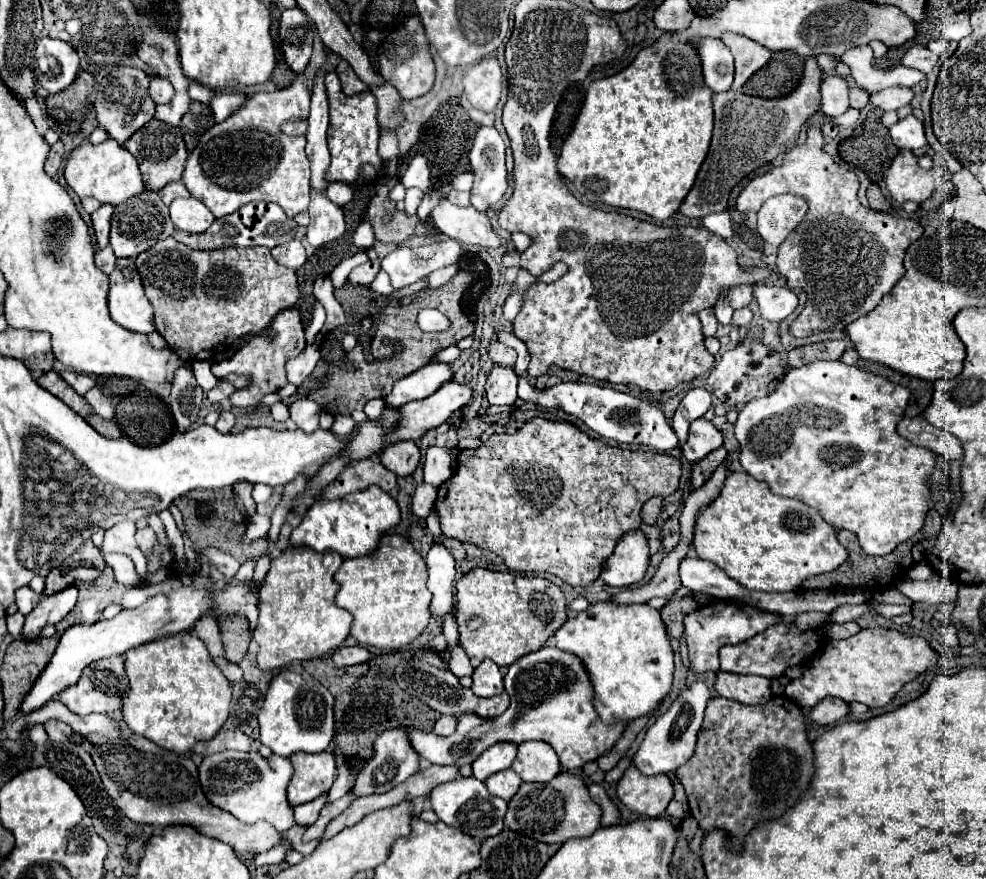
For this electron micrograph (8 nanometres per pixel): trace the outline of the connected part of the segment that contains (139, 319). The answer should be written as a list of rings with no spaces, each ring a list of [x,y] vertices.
[[[134,258],[116,260],[116,268],[110,274],[110,316],[116,324],[138,332],[154,332],[152,304],[148,302]]]

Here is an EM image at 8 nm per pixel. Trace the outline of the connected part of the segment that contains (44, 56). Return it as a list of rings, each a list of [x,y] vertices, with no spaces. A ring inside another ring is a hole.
[[[42,38],[36,46],[36,80],[48,94],[66,90],[78,76],[76,50],[56,38]]]

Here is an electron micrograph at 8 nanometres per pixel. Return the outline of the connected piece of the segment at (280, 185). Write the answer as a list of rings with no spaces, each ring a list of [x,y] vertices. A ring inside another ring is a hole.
[[[298,78],[292,86],[276,90],[272,94],[252,94],[248,100],[234,110],[224,122],[214,124],[210,130],[206,130],[196,148],[190,152],[186,170],[182,174],[182,180],[190,194],[204,202],[210,212],[216,218],[228,216],[242,208],[248,202],[262,200],[262,202],[276,202],[282,206],[282,210],[294,218],[296,214],[304,212],[308,208],[308,178],[310,178],[310,164],[304,152],[306,138],[304,136],[286,136],[278,130],[278,126],[288,118],[308,118],[308,106],[310,106],[310,92],[304,78]]]

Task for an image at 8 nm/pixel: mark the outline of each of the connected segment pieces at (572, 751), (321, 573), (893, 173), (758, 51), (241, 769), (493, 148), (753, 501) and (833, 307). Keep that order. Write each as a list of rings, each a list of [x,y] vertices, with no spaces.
[[[542,646],[540,650],[526,654],[522,658],[518,658],[512,666],[506,668],[504,674],[504,682],[508,684],[508,696],[510,696],[510,706],[504,714],[500,714],[498,718],[482,718],[478,714],[462,714],[458,718],[458,728],[452,736],[436,736],[436,734],[426,734],[420,730],[412,730],[410,734],[410,742],[414,746],[414,750],[424,756],[426,760],[430,760],[432,764],[440,764],[440,766],[466,766],[472,764],[486,748],[490,748],[496,742],[512,742],[512,744],[522,744],[528,740],[542,740],[548,742],[558,758],[564,770],[576,770],[582,764],[600,758],[604,752],[608,752],[610,748],[614,748],[614,744],[618,742],[618,738],[622,736],[622,732],[626,730],[628,722],[618,720],[612,726],[604,726],[604,722],[600,720],[600,716],[596,714],[594,708],[594,684],[582,664],[582,660],[576,654],[564,652],[560,648],[554,646]]]
[[[286,548],[280,558],[272,560],[260,590],[260,618],[252,636],[260,646],[258,666],[262,670],[284,668],[294,660],[322,658],[338,650],[350,634],[352,614],[334,604],[338,592],[334,572],[340,568],[342,558],[334,554],[330,568],[322,560],[324,554],[308,548]]]
[[[900,152],[884,172],[884,182],[898,204],[906,200],[922,204],[934,190],[944,186],[944,170],[940,166],[924,170],[918,166],[912,152]]]
[[[724,32],[722,42],[732,50],[732,56],[736,62],[736,74],[734,74],[734,84],[732,84],[732,88],[736,90],[740,90],[744,82],[772,58],[772,52],[768,48],[764,48],[758,42],[752,42],[750,38],[742,34]]]
[[[218,752],[206,756],[198,766],[200,788],[212,806],[230,812],[244,824],[266,820],[280,832],[286,832],[294,826],[292,808],[286,800],[286,786],[290,776],[292,764],[288,758],[272,754],[268,760],[258,752]]]
[[[480,128],[476,132],[474,146],[468,154],[474,172],[470,204],[480,212],[494,206],[508,188],[504,150],[504,140],[496,128]]]
[[[746,472],[728,474],[720,496],[700,512],[692,544],[702,560],[714,562],[748,590],[762,592],[797,591],[806,578],[836,570],[848,558],[848,552],[836,538],[836,530],[814,508],[800,500],[774,494],[766,482],[760,482]]]
[[[814,124],[808,128],[808,140],[802,146],[794,146],[784,154],[784,160],[778,168],[756,176],[750,184],[740,192],[736,200],[736,208],[740,212],[758,212],[764,200],[776,194],[796,194],[808,200],[808,216],[798,224],[794,232],[778,246],[776,270],[786,278],[788,288],[802,288],[808,294],[806,308],[802,314],[790,324],[790,334],[794,338],[812,336],[824,330],[846,330],[850,322],[868,314],[884,294],[888,294],[896,282],[904,276],[904,254],[906,248],[922,236],[922,226],[916,220],[904,220],[894,212],[874,212],[862,204],[858,204],[858,176],[852,170],[842,168],[834,162],[830,154],[822,150],[822,126]]]

